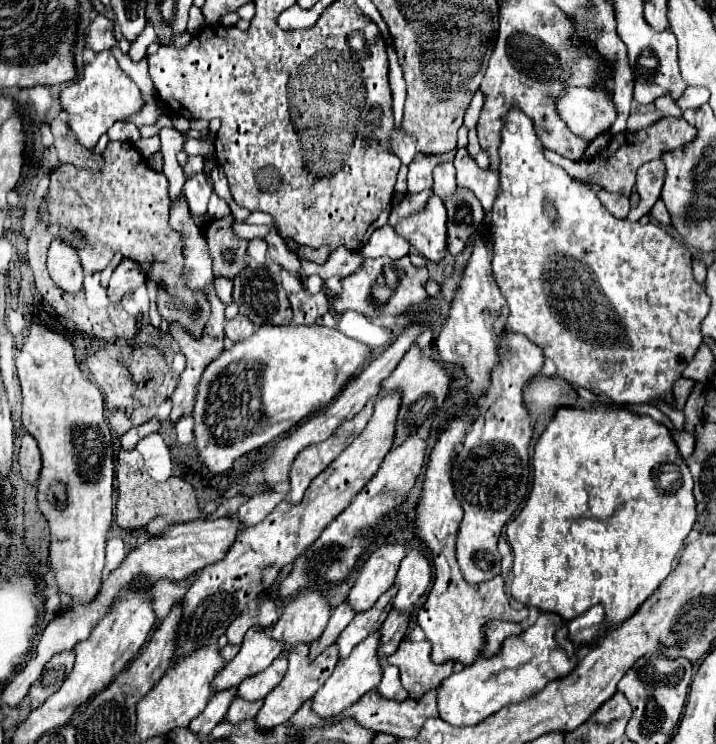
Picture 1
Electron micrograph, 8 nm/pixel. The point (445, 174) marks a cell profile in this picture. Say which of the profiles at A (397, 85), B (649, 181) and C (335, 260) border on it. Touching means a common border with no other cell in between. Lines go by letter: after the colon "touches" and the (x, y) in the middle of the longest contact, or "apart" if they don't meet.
A: apart
B: apart
C: apart

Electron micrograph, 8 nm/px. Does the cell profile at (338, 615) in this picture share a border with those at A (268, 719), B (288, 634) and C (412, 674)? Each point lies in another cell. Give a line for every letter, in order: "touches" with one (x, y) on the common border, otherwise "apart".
A: touches (320, 652)
B: touches (324, 628)
C: apart

